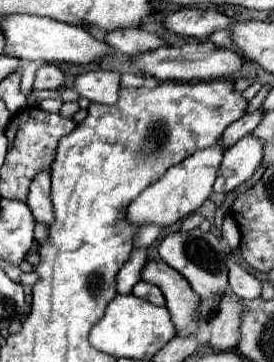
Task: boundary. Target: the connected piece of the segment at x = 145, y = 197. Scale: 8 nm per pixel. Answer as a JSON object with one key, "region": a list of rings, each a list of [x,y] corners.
{"region":[[[217,139],[215,145],[205,147],[171,167],[157,183],[147,187],[127,209],[127,217],[133,223],[143,223],[143,225],[173,225],[175,221],[191,215],[197,207],[205,203],[205,199],[211,195],[211,187],[215,183],[215,175],[219,169],[219,163],[223,159],[223,143]]]}

